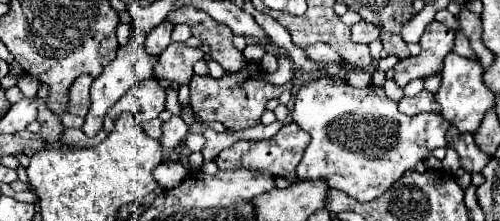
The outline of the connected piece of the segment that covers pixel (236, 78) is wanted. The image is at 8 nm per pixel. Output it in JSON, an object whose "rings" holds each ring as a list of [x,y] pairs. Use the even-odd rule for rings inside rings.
{"rings":[[[247,62],[241,72],[225,74],[221,80],[215,80],[211,76],[205,76],[205,78],[195,76],[189,88],[191,88],[191,106],[197,118],[203,122],[217,120],[223,126],[233,128],[233,130],[243,130],[243,128],[251,128],[259,124],[261,114],[265,112],[267,100],[279,98],[281,92],[291,90],[289,86],[271,86],[263,82],[261,74],[263,74],[263,68],[257,62]]]}

